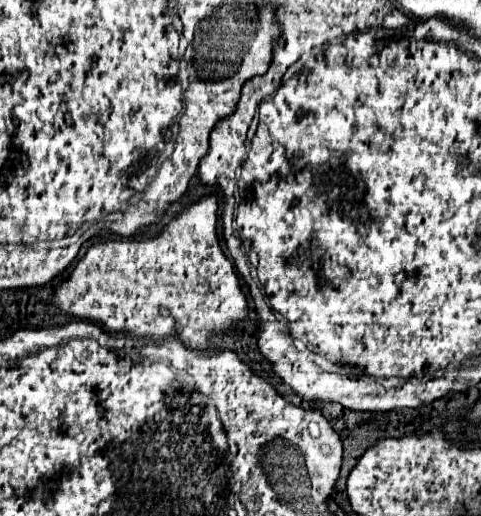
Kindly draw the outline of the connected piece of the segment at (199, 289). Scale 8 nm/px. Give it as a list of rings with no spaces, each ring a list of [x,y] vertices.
[[[209,195],[187,207],[157,237],[97,243],[89,247],[71,277],[55,289],[53,307],[81,319],[93,319],[109,329],[109,333],[123,333],[125,329],[135,337],[155,341],[177,337],[191,349],[207,349],[215,333],[223,333],[233,323],[247,317],[247,299],[239,287],[239,277],[217,239],[217,197]]]

